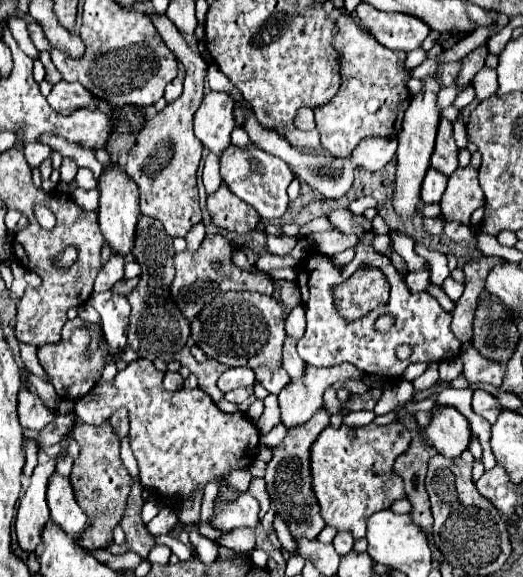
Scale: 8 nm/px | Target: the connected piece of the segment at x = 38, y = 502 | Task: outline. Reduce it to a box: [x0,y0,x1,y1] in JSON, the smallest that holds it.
[16,439,68,551]

